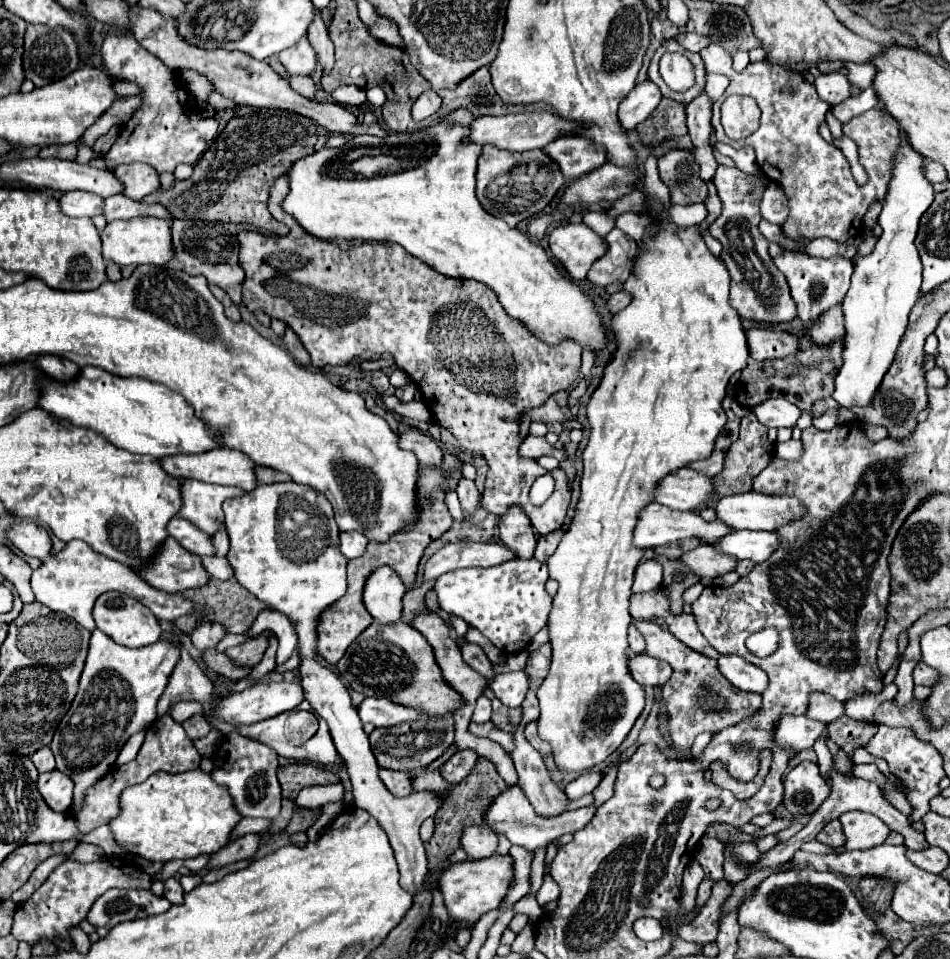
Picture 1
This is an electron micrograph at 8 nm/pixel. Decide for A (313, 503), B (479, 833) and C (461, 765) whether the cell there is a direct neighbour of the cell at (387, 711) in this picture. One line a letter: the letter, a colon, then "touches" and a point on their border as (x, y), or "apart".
A: touches (358, 716)
B: apart
C: apart

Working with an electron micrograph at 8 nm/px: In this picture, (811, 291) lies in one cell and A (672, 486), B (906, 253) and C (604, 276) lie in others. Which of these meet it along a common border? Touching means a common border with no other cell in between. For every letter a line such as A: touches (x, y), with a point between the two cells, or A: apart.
A: apart
B: touches (849, 286)
C: apart

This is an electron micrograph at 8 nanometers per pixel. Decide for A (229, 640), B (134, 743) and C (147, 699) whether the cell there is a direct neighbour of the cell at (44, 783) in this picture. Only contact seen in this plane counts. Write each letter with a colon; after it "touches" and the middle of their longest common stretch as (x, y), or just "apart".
A: apart
B: apart
C: touches (73, 786)

